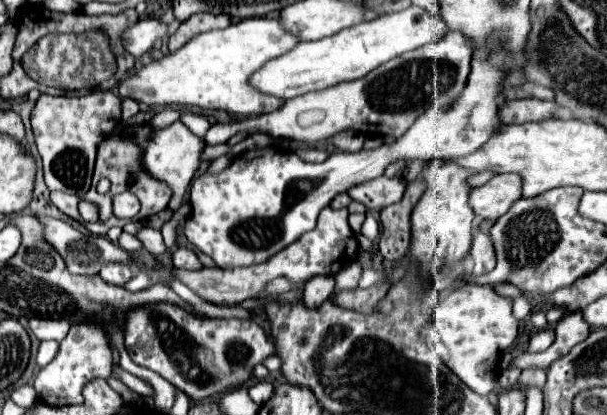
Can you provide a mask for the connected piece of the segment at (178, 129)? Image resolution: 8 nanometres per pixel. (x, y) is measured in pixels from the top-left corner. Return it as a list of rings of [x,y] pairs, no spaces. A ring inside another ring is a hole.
[[[174,121],[170,127],[160,129],[160,131],[152,131],[146,125],[134,127],[130,131],[130,139],[134,139],[134,143],[138,143],[140,147],[144,147],[144,167],[148,167],[148,171],[152,171],[152,175],[156,175],[156,179],[166,181],[172,187],[172,199],[168,209],[176,211],[182,201],[184,195],[190,187],[190,181],[194,179],[200,163],[202,163],[202,153],[204,153],[204,139],[200,139],[198,135],[194,135],[192,131],[188,131],[186,125],[182,125],[182,121]]]

